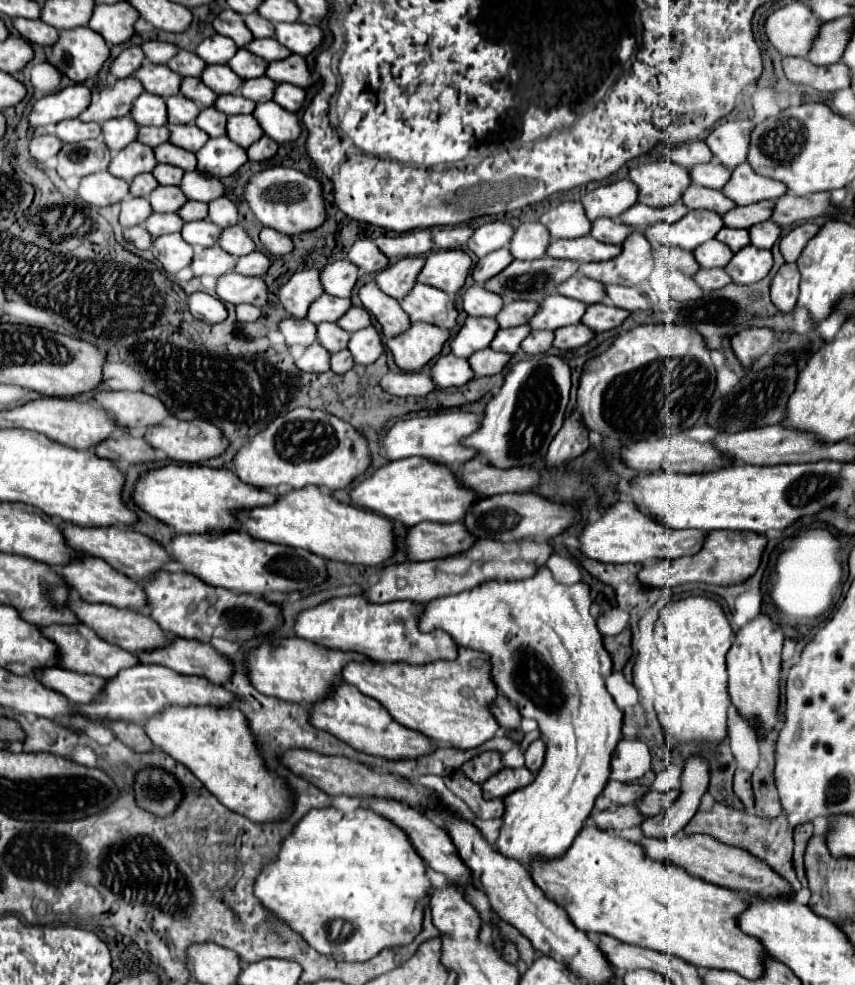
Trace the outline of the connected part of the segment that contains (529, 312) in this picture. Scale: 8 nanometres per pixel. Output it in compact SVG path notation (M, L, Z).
M512 301L506 303L504 311L496 317L496 321L500 323L500 327L518 327L518 325L526 325L540 309L540 303L536 301Z

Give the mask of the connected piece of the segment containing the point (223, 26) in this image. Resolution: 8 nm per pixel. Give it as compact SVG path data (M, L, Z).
M226 9L218 15L218 19L214 21L214 29L220 35L230 37L238 45L238 49L244 49L248 43L254 41L254 35L250 33L250 29L244 23L244 17L232 9Z

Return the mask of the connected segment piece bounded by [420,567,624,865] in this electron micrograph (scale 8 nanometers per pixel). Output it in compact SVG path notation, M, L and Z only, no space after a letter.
M546 567L522 581L488 581L472 591L440 597L426 603L422 615L422 631L442 629L458 647L484 651L492 659L492 679L496 687L516 703L522 717L536 719L542 737L546 739L544 765L534 781L508 797L504 797L506 813L500 837L496 841L502 855L530 865L534 857L560 857L572 845L584 825L584 819L594 809L596 797L610 779L610 759L622 739L624 713L616 707L606 689L606 677L612 673L612 659L602 645L602 635L596 627L596 617L590 611L590 587L586 583L562 585L554 581Z

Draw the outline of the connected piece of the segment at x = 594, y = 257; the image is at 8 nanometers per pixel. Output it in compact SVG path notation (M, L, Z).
M592 235L578 239L552 239L546 255L556 259L574 259L578 263L586 261L608 261L620 255L620 245L606 245L596 241Z

